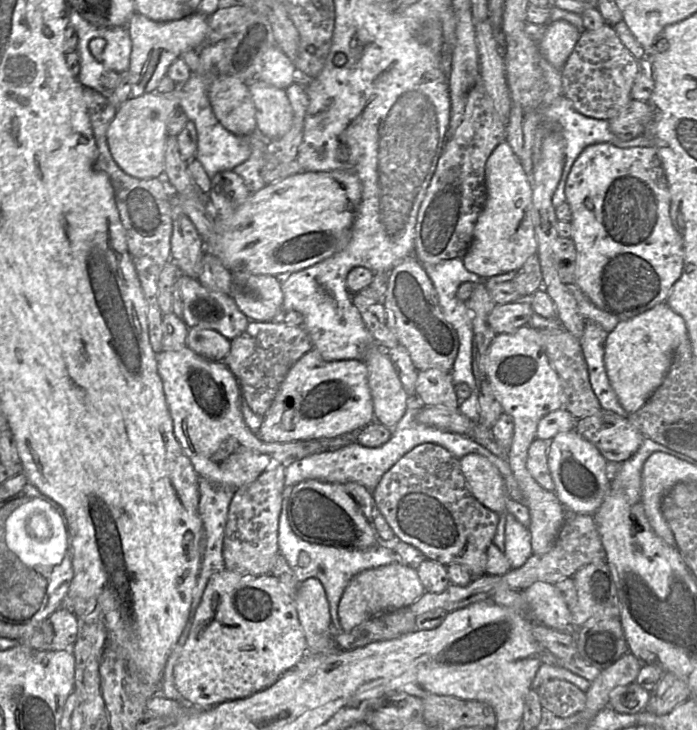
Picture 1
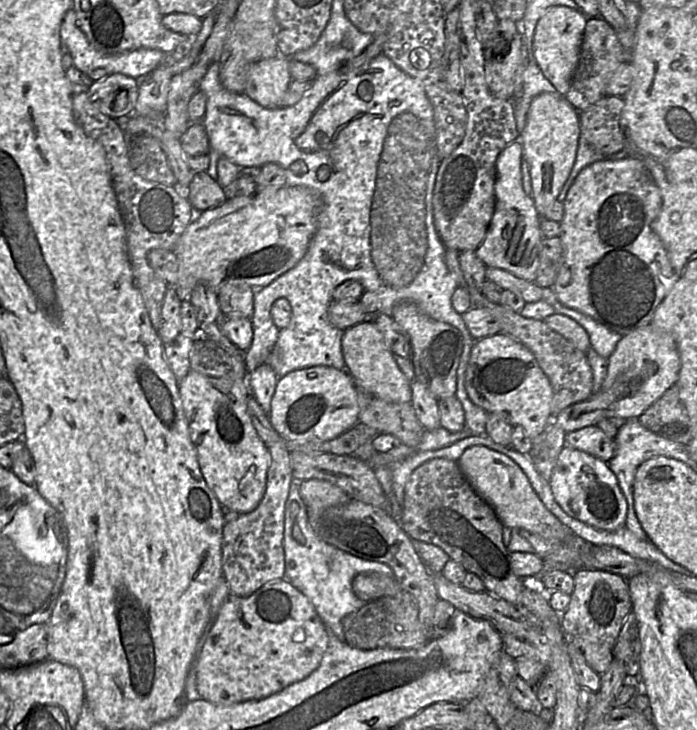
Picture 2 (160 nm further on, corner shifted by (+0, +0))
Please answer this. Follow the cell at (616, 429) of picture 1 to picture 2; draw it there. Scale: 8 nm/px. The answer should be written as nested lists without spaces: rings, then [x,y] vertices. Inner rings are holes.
[[[590,425],[566,434],[566,445],[608,462],[615,454],[615,441],[597,426]]]

